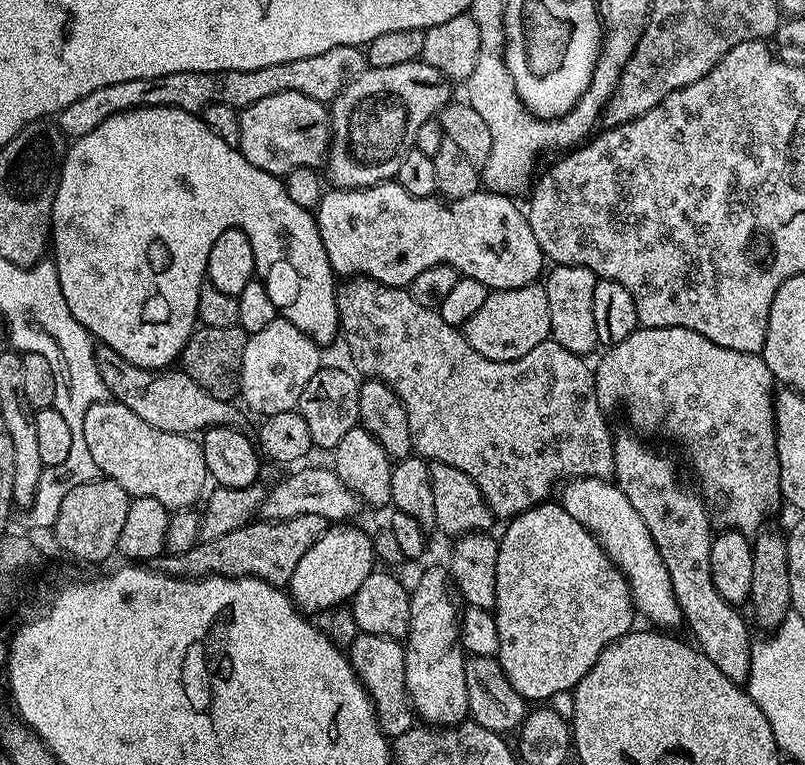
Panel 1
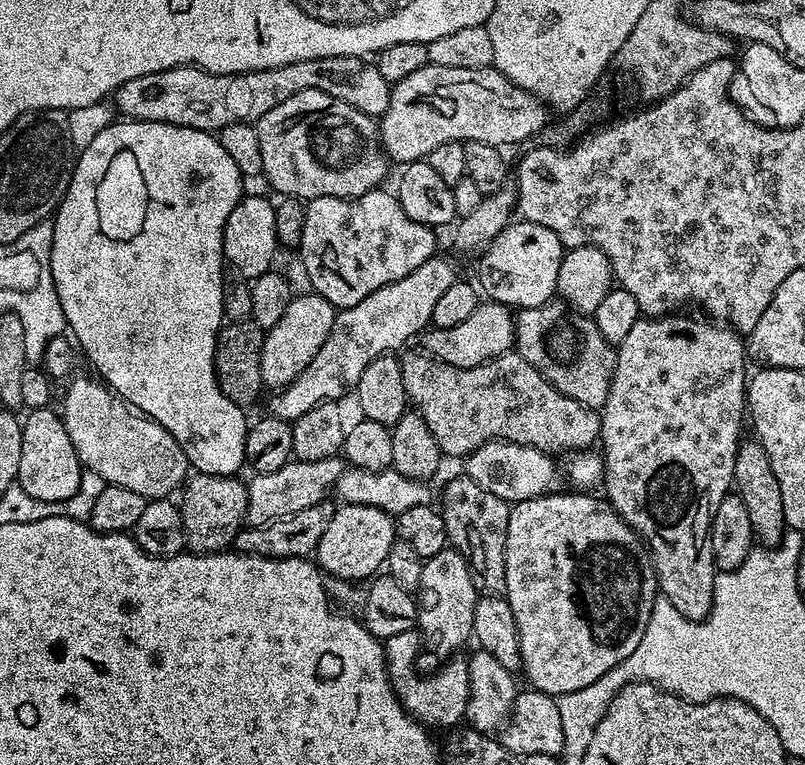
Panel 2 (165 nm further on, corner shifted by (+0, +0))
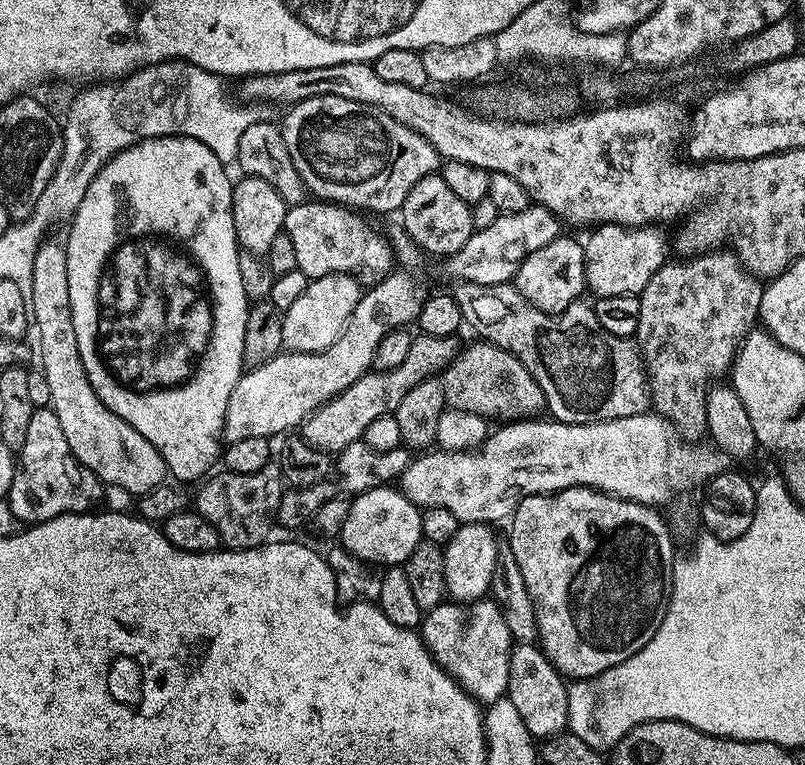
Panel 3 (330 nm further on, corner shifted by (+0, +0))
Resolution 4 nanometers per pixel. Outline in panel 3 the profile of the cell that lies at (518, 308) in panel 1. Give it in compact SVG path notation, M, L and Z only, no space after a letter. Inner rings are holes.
M417 335L413 339L406 358L399 366L388 368L385 372L370 370L354 386L342 390L333 400L328 400L317 408L302 425L302 435L316 448L329 454L338 454L350 442L362 440L366 426L374 422L374 418L382 418L395 413L398 402L418 386L418 382L439 377L462 351L461 337L455 336L425 336Z

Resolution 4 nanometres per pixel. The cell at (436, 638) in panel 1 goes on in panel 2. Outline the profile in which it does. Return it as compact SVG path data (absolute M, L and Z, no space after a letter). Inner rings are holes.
M449 546L425 560L422 566L422 582L414 594L416 598L416 622L422 633L422 644L439 658L448 658L472 636L474 606L478 599L478 584L461 552Z

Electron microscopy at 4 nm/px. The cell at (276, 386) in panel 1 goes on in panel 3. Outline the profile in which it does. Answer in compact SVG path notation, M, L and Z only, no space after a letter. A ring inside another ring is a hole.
M331 272L309 279L306 290L282 313L282 342L289 352L324 352L344 333L354 306L358 306L362 285L355 276Z

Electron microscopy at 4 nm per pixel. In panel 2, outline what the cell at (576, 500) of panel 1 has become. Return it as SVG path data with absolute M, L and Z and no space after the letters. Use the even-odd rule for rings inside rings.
M491 440L470 453L463 461L463 471L478 482L482 490L490 490L490 494L498 494L498 498L513 505L535 496L547 496L557 487L558 464L552 460L555 459L549 453L534 446L515 444L509 440Z

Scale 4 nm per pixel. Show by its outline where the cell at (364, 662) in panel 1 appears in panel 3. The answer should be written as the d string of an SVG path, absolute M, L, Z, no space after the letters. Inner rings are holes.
M495 600L445 602L423 613L418 625L421 640L439 668L448 673L473 700L487 706L505 699L510 678L513 638Z

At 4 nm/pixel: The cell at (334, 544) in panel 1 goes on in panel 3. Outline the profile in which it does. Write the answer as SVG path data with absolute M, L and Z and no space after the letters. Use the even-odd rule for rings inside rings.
M385 486L366 490L359 493L349 503L348 517L346 522L342 522L342 530L338 537L339 547L346 549L350 554L354 554L358 559L365 560L373 566L402 566L408 561L410 554L414 554L414 546L418 546L422 539L422 518L420 514L421 509L417 508L414 502L406 499L399 487Z

